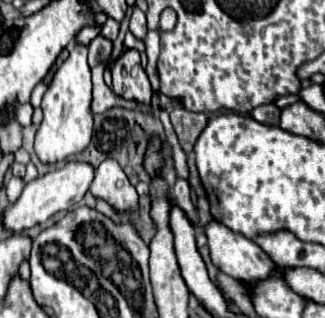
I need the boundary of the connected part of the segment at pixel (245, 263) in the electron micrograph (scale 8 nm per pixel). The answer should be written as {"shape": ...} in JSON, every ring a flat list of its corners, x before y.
{"shape":[[209,221,205,225,205,237,213,265,239,283,257,283,257,279,273,275,273,261,255,241,241,233,231,231,223,223]]}

